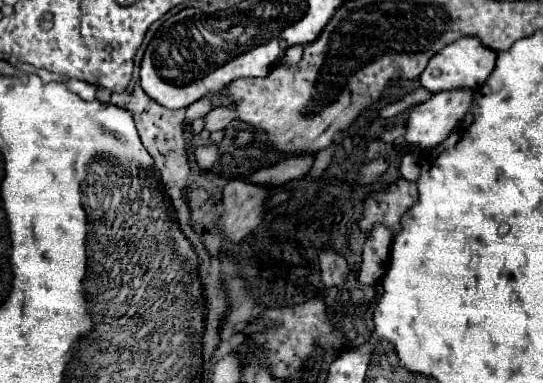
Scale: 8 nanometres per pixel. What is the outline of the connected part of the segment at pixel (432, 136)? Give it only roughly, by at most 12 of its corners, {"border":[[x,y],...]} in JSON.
{"border":[[472,89],[438,91],[410,111],[406,141],[442,143],[466,117]]}

